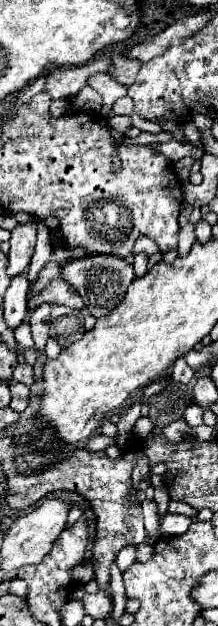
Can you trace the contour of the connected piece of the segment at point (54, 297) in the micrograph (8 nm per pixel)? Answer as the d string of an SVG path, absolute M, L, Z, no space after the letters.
M54 279L50 281L36 297L32 297L28 301L28 309L34 311L38 305L42 303L50 303L50 305L66 305L72 309L82 309L84 303L80 299L80 295L72 289L72 285L64 279Z

